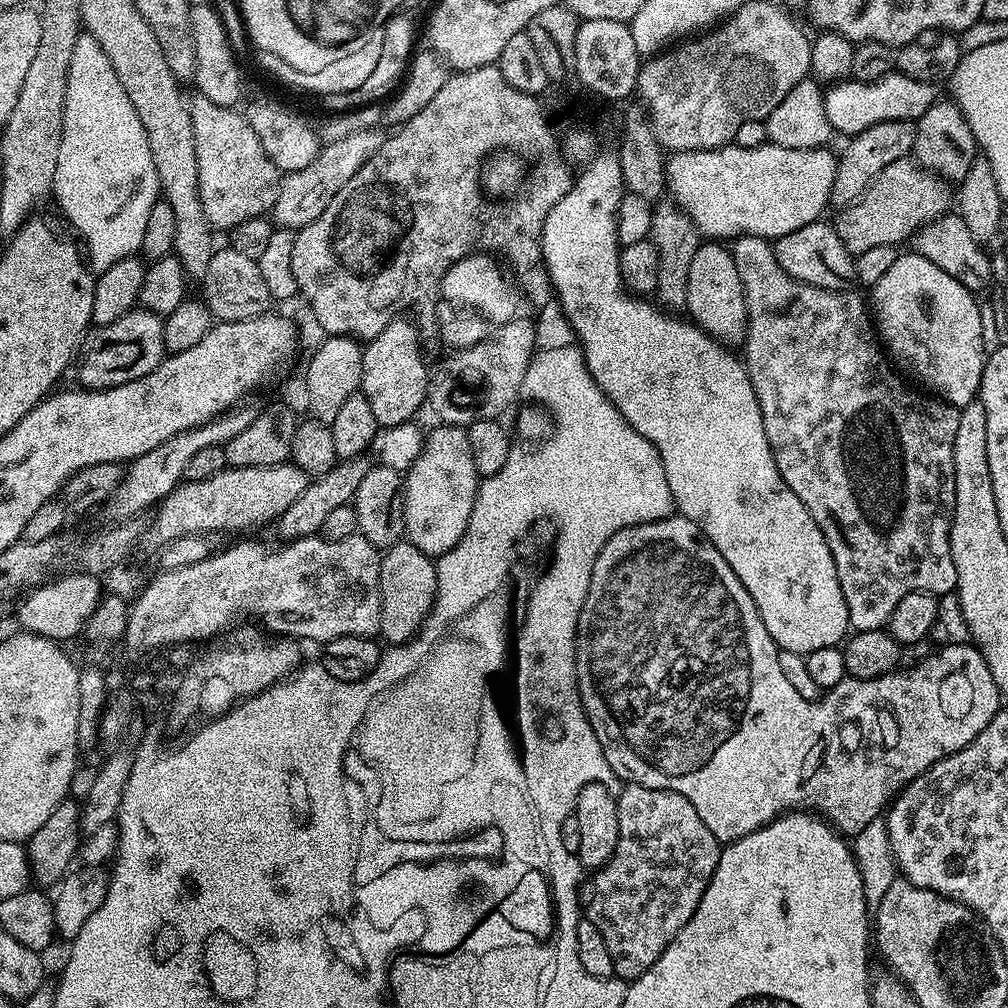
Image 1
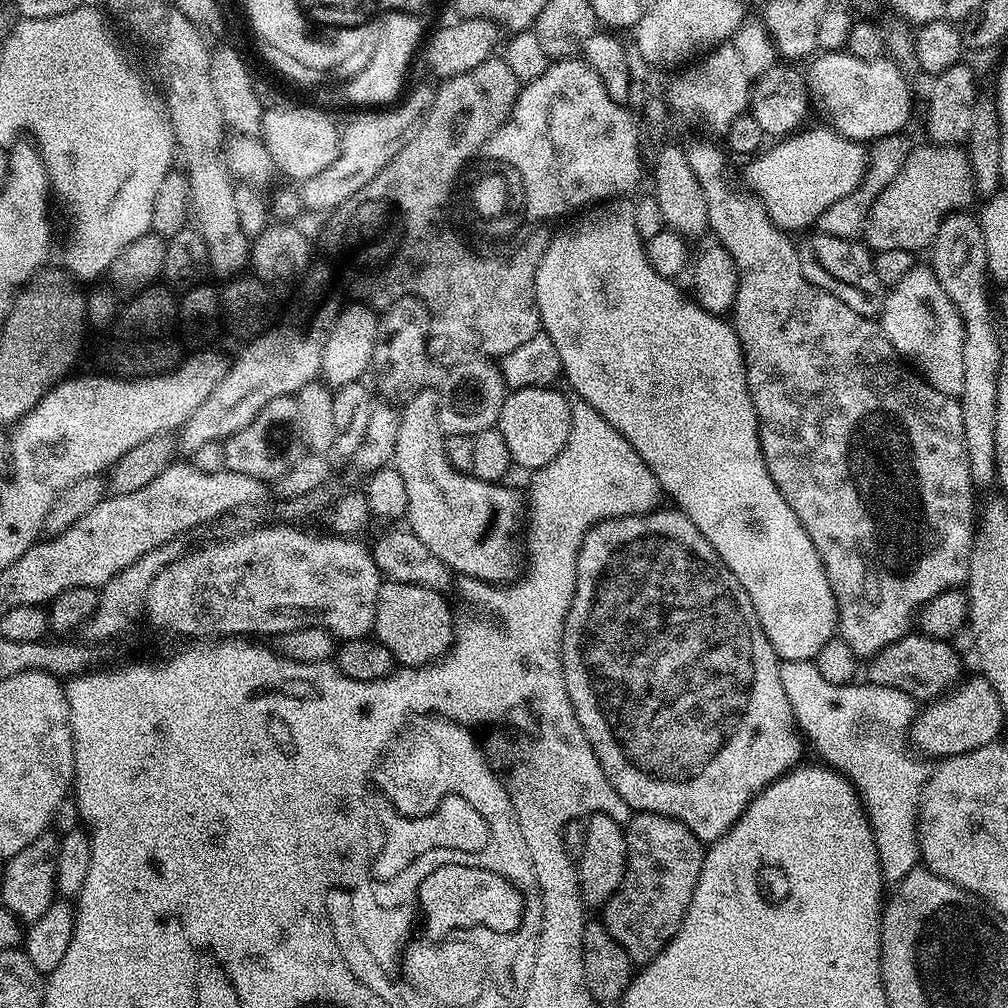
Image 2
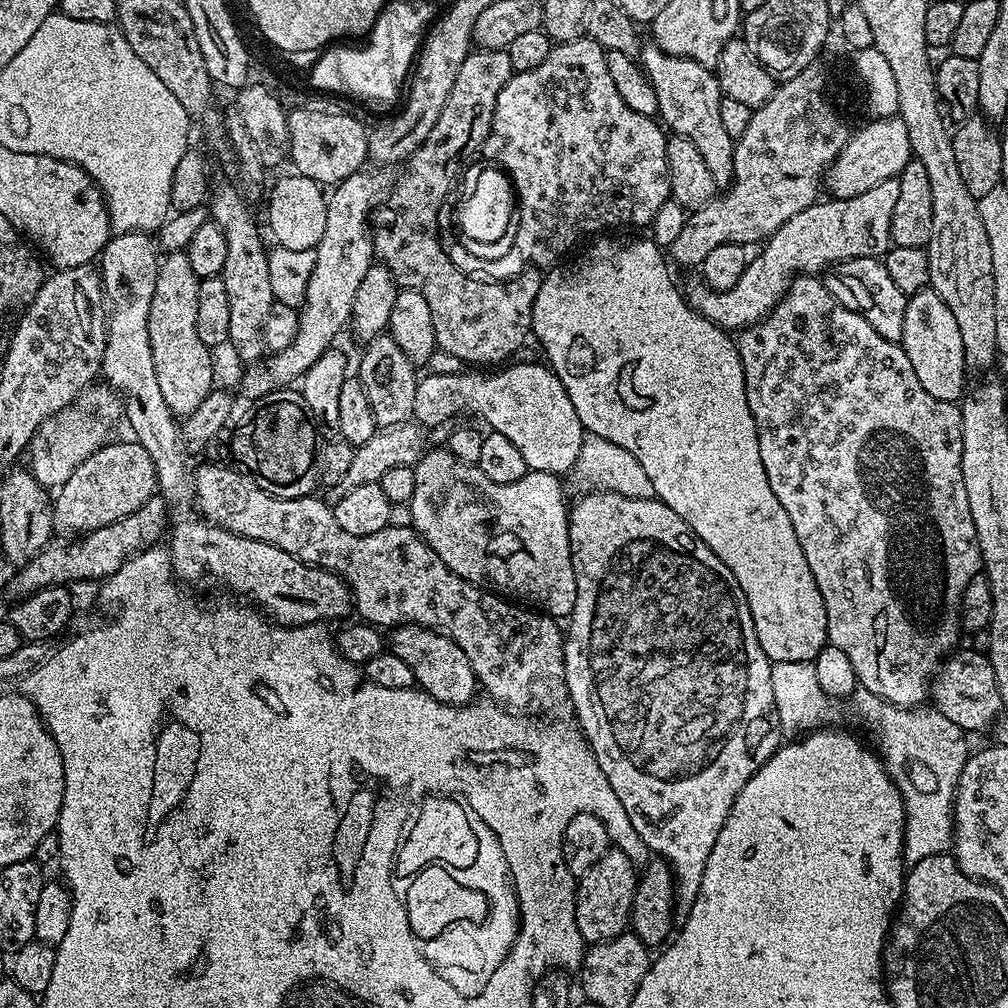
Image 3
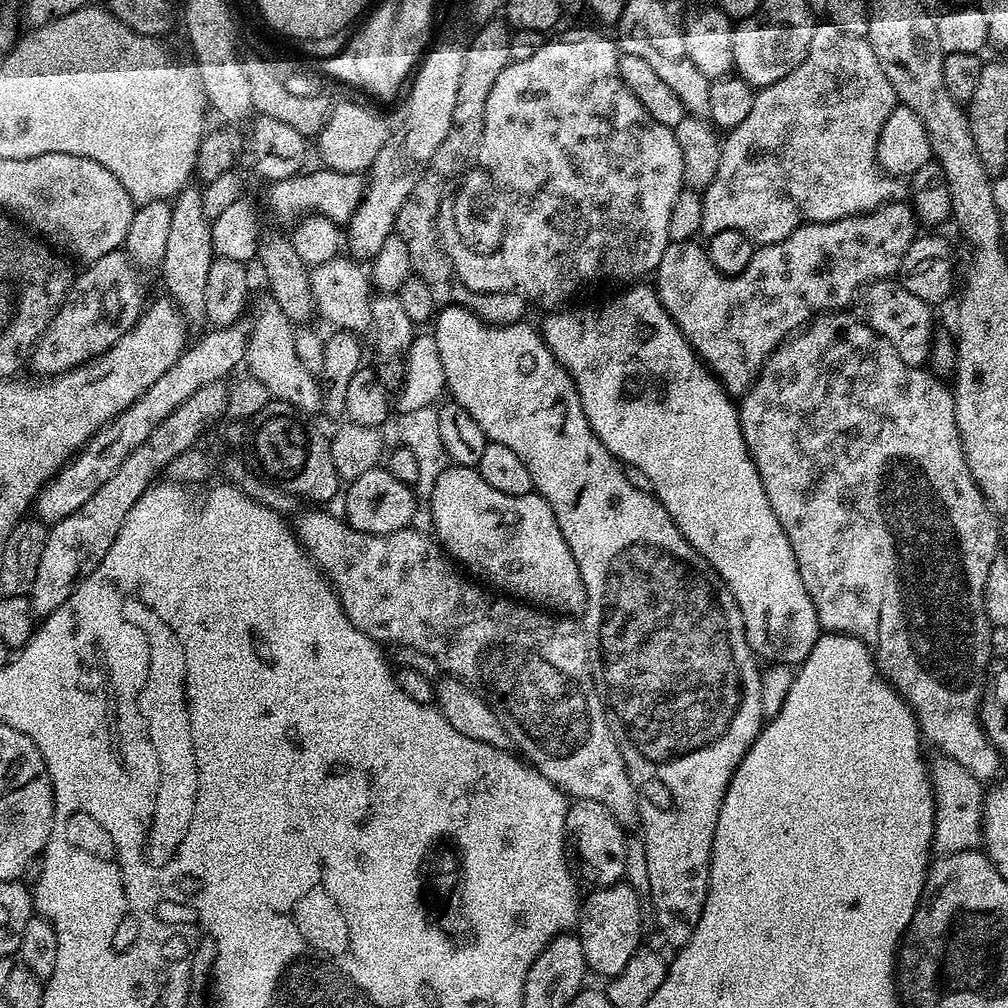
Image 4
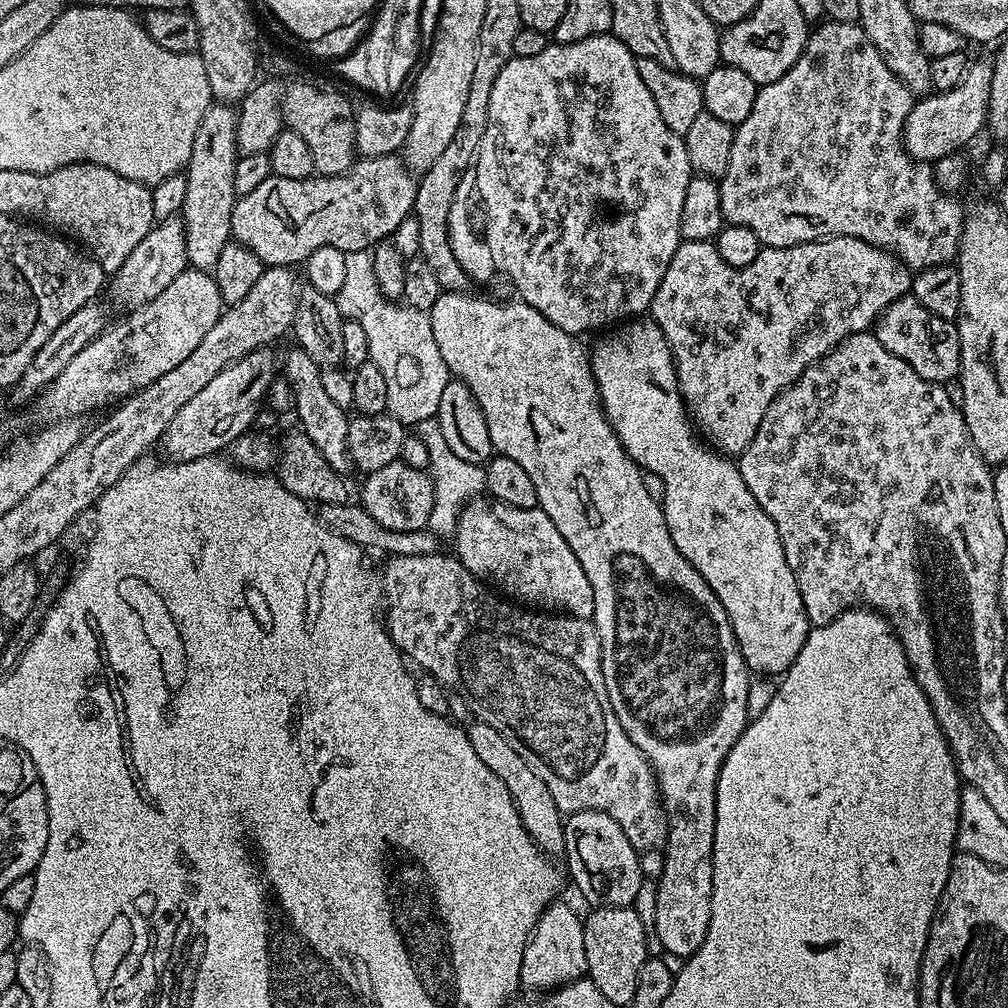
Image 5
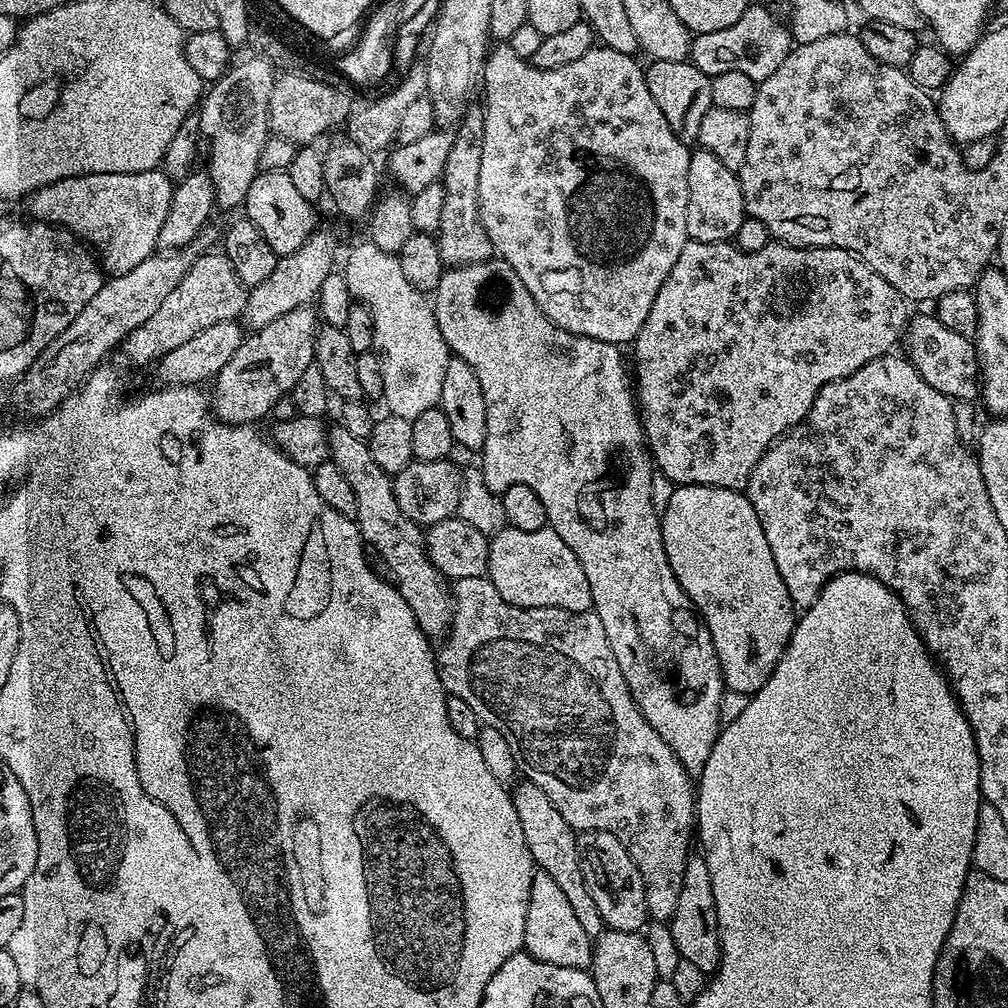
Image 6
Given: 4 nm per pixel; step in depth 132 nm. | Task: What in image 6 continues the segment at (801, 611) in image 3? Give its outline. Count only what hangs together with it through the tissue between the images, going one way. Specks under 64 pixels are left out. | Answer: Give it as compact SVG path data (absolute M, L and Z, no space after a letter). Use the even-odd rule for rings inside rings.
M682 484L676 487L674 494L670 494L670 503L666 505L666 510L660 516L660 529L670 570L674 570L674 578L692 599L693 608L700 613L700 619L710 630L710 638L714 644L714 650L718 654L718 662L724 675L725 689L730 692L747 692L749 694L757 692L771 678L772 671L776 669L776 663L783 658L788 640L796 628L798 612L786 590L786 582L782 582L782 574L778 574L778 566L774 566L774 554L770 554L770 542L766 542L766 534L762 534L762 522L758 522L758 514L754 514L754 506L750 506L748 497L743 491L735 488Z

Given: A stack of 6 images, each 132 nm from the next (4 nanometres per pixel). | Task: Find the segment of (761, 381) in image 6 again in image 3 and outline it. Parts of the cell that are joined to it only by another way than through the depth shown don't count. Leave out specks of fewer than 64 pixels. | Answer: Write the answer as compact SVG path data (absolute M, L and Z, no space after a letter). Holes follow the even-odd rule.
M899 179L878 182L878 186L866 190L866 194L858 194L849 200L838 200L828 198L828 201L817 203L806 210L798 210L798 214L786 218L782 226L774 235L763 241L760 253L753 255L748 261L746 270L742 278L738 278L738 286L734 286L725 292L718 292L709 288L703 279L695 278L688 285L683 285L682 291L688 305L702 314L710 322L714 322L725 330L743 330L751 324L757 324L759 320L764 320L778 306L778 302L791 286L792 281L801 274L820 274L833 266L841 264L843 260L853 260L854 258L877 258L883 257L892 244L892 234L890 232L890 220L894 218L894 206L898 202Z

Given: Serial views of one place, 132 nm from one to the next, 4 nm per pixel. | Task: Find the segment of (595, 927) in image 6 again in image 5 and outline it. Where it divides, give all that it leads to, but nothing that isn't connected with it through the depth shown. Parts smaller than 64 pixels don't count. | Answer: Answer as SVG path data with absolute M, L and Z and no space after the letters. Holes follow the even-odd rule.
M472 722L467 725L466 731L468 746L474 750L478 758L482 758L486 766L490 766L490 770L494 770L494 774L498 774L498 778L502 778L502 786L510 790L510 798L518 810L524 831L530 834L532 841L545 856L563 857L564 820L554 798L550 798L550 790L546 790L546 782L542 782L542 778L538 778L538 774L534 774L534 770L530 770L526 762L522 762L522 754L518 754L518 750L514 750L514 746L510 746L510 742L502 738L498 730L494 730L494 726Z

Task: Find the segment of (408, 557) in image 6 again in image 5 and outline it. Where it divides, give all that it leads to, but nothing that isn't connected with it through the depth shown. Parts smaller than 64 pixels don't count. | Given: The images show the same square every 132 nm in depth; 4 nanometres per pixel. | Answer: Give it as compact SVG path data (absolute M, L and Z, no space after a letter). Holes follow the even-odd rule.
M292 346L285 356L282 356L282 376L292 387L294 394L294 416L300 419L299 427L308 435L310 442L318 446L322 458L330 462L330 466L341 474L353 471L352 459L348 456L348 422L349 413L333 402L322 386L322 370L299 346Z

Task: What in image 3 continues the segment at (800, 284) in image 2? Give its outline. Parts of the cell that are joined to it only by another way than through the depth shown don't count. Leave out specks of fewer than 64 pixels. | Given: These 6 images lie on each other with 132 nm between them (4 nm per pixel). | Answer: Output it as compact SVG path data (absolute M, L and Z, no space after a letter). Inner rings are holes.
M654 42L645 43L641 47L638 63L658 94L658 116L663 127L669 133L690 138L690 142L694 142L694 146L698 149L698 154L702 154L717 189L727 188L732 183L734 174L736 146L730 134L726 134L726 130L722 127L720 109L722 93L715 71L690 58L666 54ZM812 274L797 276L766 319L743 329L738 336L738 347L746 382L746 402L756 423L762 470L766 470L766 482L770 482L774 498L782 502L782 510L786 510L790 517L790 526L794 526L794 534L798 534L798 546L802 546L802 554L806 554L806 566L810 566L818 594L822 594L822 602L826 606L828 644L850 658L857 685L863 691L878 694L878 698L903 708L923 705L929 699L932 681L942 661L957 651L959 644L956 643L962 637L960 607L964 591L982 572L978 530L974 528L970 502L966 499L966 482L962 478L960 408L926 394L903 347L895 340L882 338L882 334L878 334L866 318L842 306L842 302L830 294L827 283Z

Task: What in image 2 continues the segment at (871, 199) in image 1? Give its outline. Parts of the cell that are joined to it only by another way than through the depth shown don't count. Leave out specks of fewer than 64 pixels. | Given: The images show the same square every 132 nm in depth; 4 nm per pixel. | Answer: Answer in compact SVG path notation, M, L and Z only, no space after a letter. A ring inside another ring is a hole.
M924 142L921 148L913 147L909 151L906 162L902 166L902 170L898 170L898 178L894 178L894 182L890 182L890 186L886 186L886 190L882 190L882 194L878 194L878 198L874 202L874 206L870 206L870 214L864 223L864 231L862 233L862 240L865 245L873 253L881 252L882 250L906 250L907 252L914 252L917 254L923 253L924 248L927 249L932 243L932 239L938 234L938 226L942 226L942 222L946 217L952 215L954 212L963 212L971 209L972 200L977 199L976 187L974 186L974 178L970 170L970 162L968 161L968 153L963 147L955 144L938 144L933 146L931 143Z

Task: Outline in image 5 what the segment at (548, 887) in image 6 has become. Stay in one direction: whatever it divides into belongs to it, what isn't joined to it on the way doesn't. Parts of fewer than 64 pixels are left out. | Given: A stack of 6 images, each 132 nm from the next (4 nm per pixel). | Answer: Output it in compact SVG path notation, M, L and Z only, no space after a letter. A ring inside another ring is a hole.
M553 902L549 904L547 910L540 915L538 922L534 926L532 936L527 940L528 945L526 950L522 954L522 970L520 971L520 988L526 990L529 988L529 993L532 994L544 994L549 990L555 990L557 988L563 988L565 984L572 984L575 980L585 979L588 975L588 967L586 966L586 938L584 937L584 922L581 913L576 913L574 909L568 904L560 904L561 902Z

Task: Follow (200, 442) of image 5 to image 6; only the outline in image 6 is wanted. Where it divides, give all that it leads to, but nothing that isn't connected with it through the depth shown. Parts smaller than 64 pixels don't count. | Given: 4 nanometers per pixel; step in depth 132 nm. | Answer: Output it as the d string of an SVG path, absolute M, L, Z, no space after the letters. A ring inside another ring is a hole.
M305 306L245 335L238 350L234 350L234 358L214 377L216 389L212 396L210 392L210 408L215 419L223 424L252 424L262 419L283 396L285 399L294 382L314 363L317 327L317 309Z

